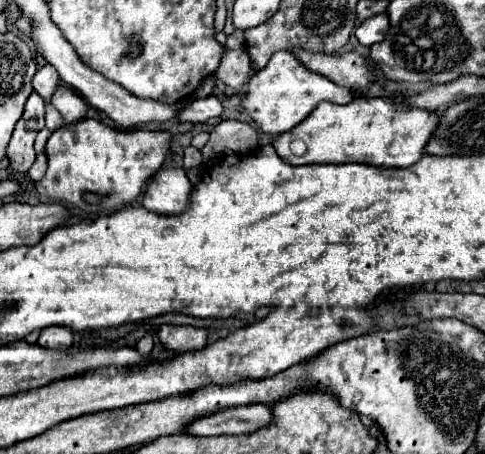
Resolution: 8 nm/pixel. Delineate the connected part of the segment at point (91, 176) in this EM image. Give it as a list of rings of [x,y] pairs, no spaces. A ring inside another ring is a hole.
[[[80,119],[56,129],[46,143],[48,169],[36,191],[52,201],[70,203],[88,213],[114,213],[130,205],[158,171],[158,131],[120,131],[96,119]],[[84,191],[106,195],[100,205],[82,201]]]

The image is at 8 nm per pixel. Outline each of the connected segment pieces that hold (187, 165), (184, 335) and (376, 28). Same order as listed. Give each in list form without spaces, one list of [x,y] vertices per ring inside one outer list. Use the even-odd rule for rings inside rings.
[[[186,147],[184,149],[184,171],[190,171],[192,167],[198,167],[202,163],[202,155],[200,155],[200,149],[196,147]]]
[[[162,325],[158,331],[158,337],[164,347],[174,351],[192,351],[202,349],[206,345],[206,339],[194,339],[198,329],[184,327],[184,325]]]
[[[380,13],[380,15],[374,15],[358,25],[356,39],[360,41],[360,45],[370,47],[374,43],[380,43],[384,39],[386,31],[388,31],[388,15]]]

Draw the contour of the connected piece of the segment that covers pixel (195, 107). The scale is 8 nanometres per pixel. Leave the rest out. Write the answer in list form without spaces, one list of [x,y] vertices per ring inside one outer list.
[[[208,95],[204,99],[192,101],[184,111],[178,113],[180,121],[190,121],[190,123],[202,123],[214,117],[220,117],[224,111],[222,101],[216,95]]]

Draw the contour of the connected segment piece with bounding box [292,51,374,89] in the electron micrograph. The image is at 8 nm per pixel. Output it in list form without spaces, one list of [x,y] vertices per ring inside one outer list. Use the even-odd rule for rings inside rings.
[[[292,51],[308,69],[318,71],[330,77],[334,83],[354,89],[366,87],[374,81],[364,57],[356,53],[348,53],[344,57],[338,55],[322,55],[322,53],[306,53],[306,51]]]

